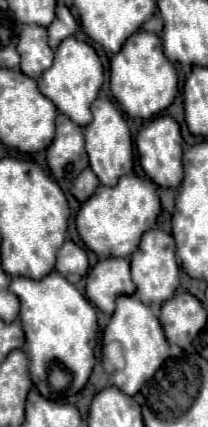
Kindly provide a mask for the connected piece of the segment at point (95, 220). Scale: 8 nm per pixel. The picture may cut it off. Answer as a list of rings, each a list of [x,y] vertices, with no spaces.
[[[122,176],[116,186],[98,186],[96,192],[82,202],[78,216],[76,216],[76,230],[82,238],[82,242],[98,256],[120,256],[128,258],[134,252],[134,246],[138,246],[138,238],[142,232],[150,230],[156,222],[156,216],[160,214],[160,200],[158,194],[148,182],[140,182],[136,176]]]

